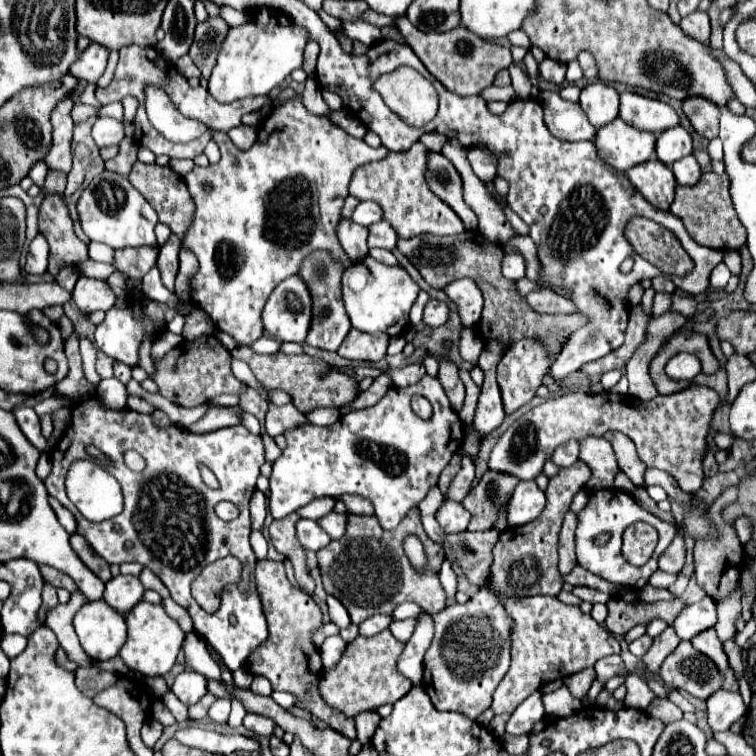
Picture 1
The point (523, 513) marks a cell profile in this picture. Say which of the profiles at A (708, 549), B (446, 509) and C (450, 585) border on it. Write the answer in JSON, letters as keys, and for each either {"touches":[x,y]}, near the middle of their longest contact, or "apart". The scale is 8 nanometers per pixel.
{"A":"apart","B":"apart","C":"apart"}

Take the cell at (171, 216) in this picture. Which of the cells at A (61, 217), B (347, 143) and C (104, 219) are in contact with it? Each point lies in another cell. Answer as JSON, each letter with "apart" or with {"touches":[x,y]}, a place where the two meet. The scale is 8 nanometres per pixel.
{"A":"apart","B":{"touches":[194,204]},"C":{"touches":[144,197]}}

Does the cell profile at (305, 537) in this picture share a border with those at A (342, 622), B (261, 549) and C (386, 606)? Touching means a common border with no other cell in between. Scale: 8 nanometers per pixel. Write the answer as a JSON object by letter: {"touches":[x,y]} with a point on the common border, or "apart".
{"A":"apart","B":"apart","C":{"touches":[324,547]}}

